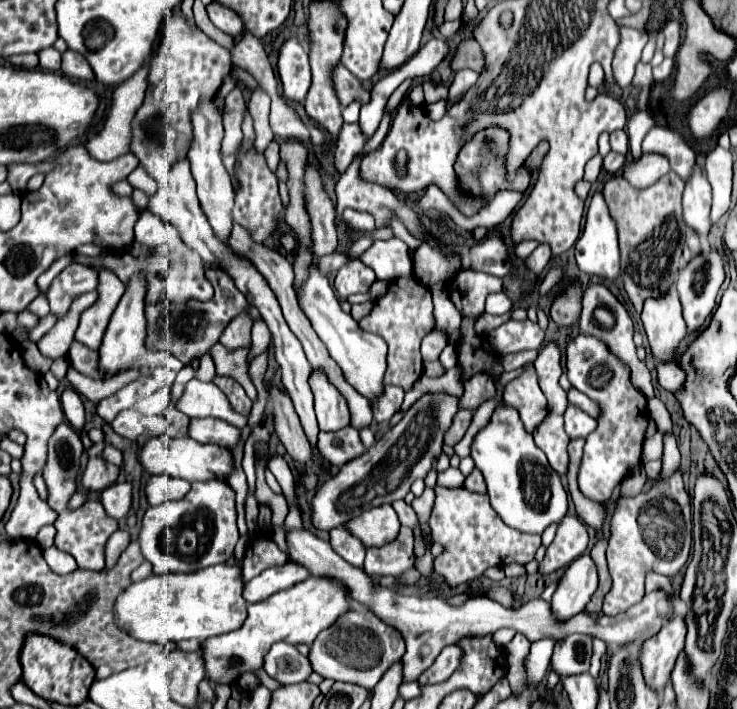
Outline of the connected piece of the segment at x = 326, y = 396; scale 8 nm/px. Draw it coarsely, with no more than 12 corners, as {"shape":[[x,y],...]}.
{"shape":[[313,368],[309,386],[321,430],[351,424],[343,394]]}

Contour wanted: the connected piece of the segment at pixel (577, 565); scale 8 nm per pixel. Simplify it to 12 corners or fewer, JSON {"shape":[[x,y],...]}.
{"shape":[[589,554],[575,558],[551,600],[555,620],[585,610],[597,588]]}

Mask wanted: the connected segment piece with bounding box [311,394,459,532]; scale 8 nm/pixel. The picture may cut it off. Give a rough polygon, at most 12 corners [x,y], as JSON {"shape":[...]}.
{"shape":[[425,394],[317,488],[329,532],[405,498],[441,454],[459,398]]}

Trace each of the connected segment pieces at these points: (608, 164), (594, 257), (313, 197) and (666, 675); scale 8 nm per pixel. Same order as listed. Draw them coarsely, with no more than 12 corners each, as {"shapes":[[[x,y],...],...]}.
{"shapes":[[[609,152],[603,168],[617,174],[627,162],[627,156]],[[601,192],[587,210],[575,258],[585,274],[619,276],[617,228]],[[307,166],[305,200],[313,252],[337,250],[335,206],[319,172]],[[676,592],[674,615],[641,650],[645,680],[657,692],[685,648],[689,608]]]}

